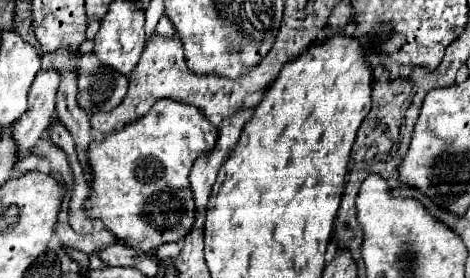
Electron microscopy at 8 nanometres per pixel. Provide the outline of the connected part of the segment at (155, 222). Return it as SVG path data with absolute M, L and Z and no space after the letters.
M171 99L157 101L139 121L133 121L119 133L107 135L103 141L91 143L89 163L93 169L93 185L87 199L89 215L93 219L101 219L119 241L137 251L155 251L163 243L181 241L191 231L195 221L195 201L189 185L189 171L197 157L215 149L217 137L217 127L211 125L193 105L183 105Z

